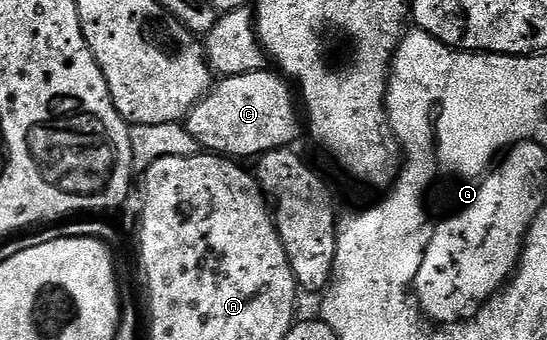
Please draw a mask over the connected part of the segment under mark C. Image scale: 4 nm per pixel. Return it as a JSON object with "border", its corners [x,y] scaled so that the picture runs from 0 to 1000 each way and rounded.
{"border":[[[492,212],[404,226],[369,285],[335,359],[369,441],[420,468],[468,468],[488,444],[537,424],[543,388],[554,379],[552,359],[543,359],[547,297],[537,253],[519,224]]]}

